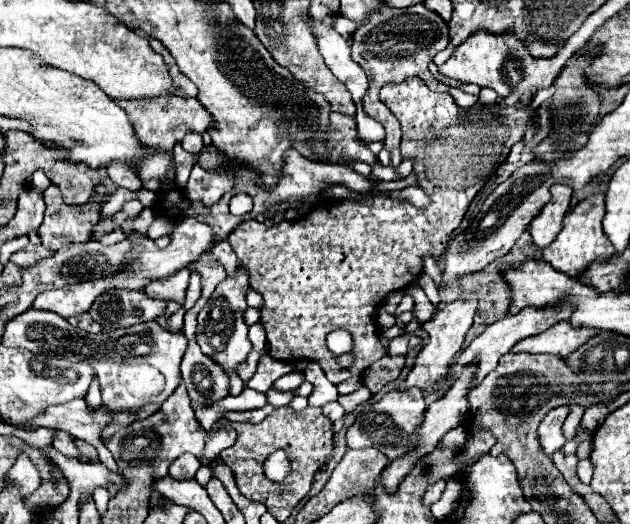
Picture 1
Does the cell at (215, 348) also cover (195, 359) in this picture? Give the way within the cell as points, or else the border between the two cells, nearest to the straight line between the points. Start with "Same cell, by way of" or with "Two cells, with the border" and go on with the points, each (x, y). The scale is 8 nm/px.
Two cells, with the border (195, 339), (198, 347), (201, 347), (201, 350), (221, 368)

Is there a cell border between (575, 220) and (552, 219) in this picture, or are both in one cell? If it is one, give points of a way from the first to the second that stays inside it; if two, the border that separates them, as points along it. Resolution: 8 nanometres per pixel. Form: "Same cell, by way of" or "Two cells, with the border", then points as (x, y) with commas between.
Two cells, with the border (539, 252), (543, 248), (549, 247), (549, 244), (555, 240), (557, 234), (561, 231), (563, 218), (570, 209)

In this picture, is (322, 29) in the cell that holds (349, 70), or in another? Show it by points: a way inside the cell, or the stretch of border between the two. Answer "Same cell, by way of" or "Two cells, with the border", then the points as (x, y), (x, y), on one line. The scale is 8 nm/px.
Same cell, by way of (338, 50)

